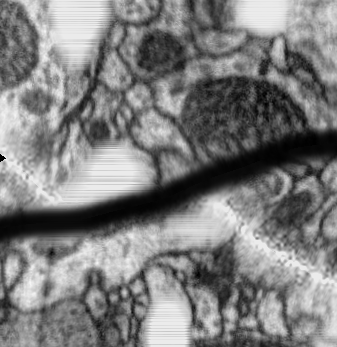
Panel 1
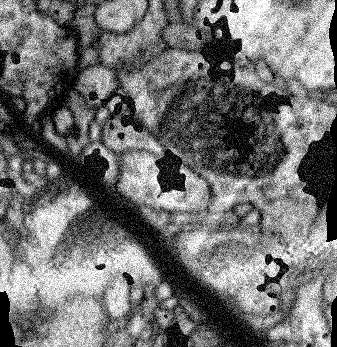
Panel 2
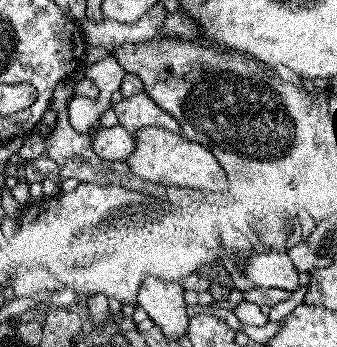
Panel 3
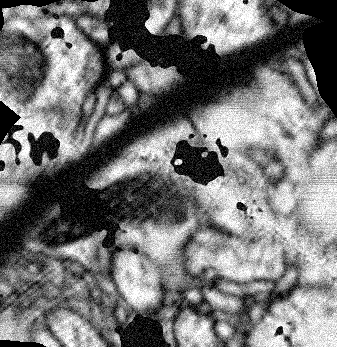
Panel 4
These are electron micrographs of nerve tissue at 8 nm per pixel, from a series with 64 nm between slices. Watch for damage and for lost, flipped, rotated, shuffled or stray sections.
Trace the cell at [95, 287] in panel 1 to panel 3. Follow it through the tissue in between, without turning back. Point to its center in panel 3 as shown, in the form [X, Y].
[98, 304]

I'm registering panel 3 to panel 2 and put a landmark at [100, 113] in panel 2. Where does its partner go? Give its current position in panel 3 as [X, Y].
[117, 98]

